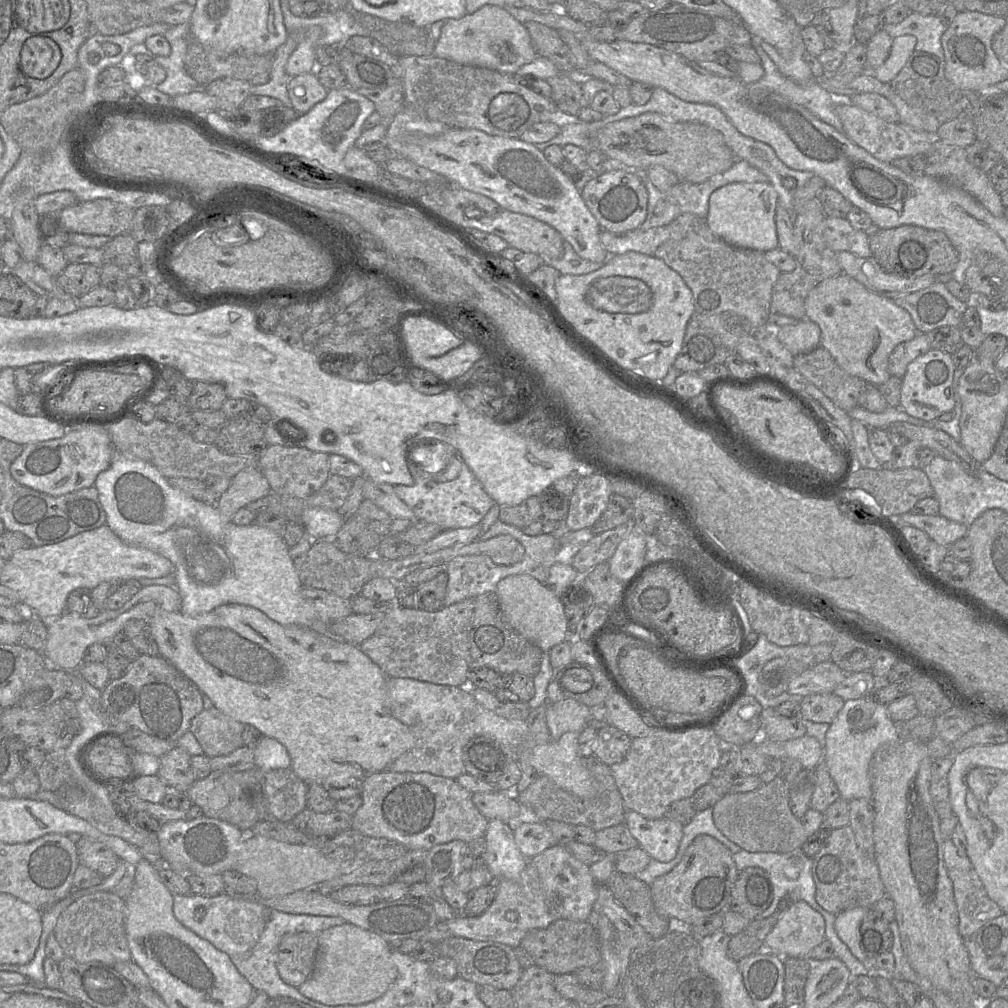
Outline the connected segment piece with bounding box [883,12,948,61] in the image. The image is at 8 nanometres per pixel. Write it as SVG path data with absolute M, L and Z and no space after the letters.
M910 12L899 24L884 24L884 30L892 37L913 35L916 38L915 49L929 52L944 61L942 36L947 29L938 15L922 15Z

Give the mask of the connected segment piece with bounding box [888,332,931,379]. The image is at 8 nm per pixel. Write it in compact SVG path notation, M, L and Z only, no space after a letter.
M918 332L912 340L902 342L894 348L888 359L888 372L891 376L902 379L907 366L930 349L926 333Z

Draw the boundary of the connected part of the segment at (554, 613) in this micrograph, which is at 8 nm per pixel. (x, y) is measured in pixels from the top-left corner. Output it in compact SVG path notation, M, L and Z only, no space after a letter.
M527 574L507 576L498 582L495 594L509 625L542 652L549 652L553 646L570 639L561 599L534 577Z

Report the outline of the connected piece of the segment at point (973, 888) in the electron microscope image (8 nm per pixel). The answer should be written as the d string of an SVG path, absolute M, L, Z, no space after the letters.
M951 839L944 841L944 864L953 885L953 896L958 912L958 931L966 940L974 939L975 933L987 922L1001 916L1003 911L987 895L986 890L975 871L970 859L959 855Z

